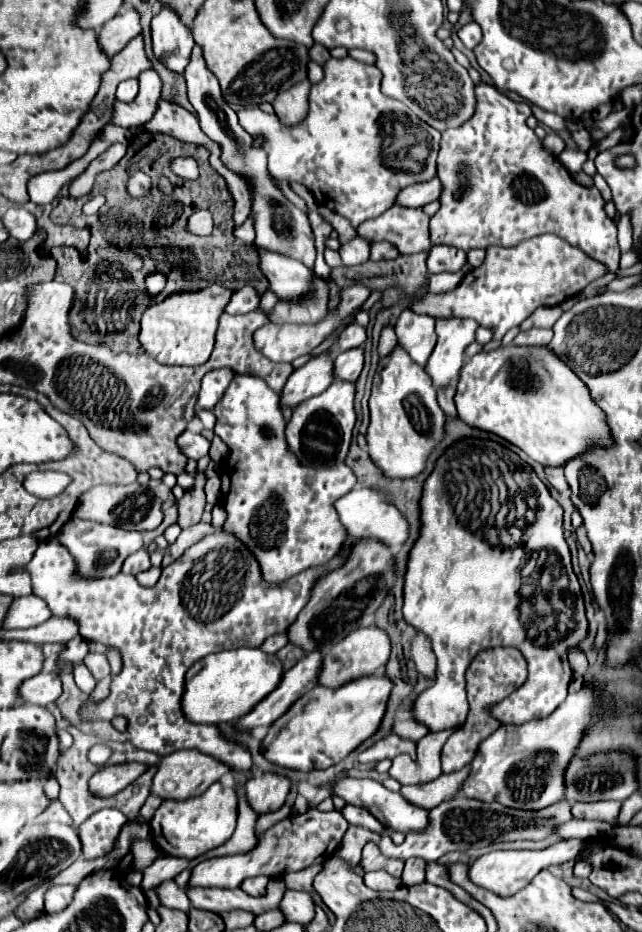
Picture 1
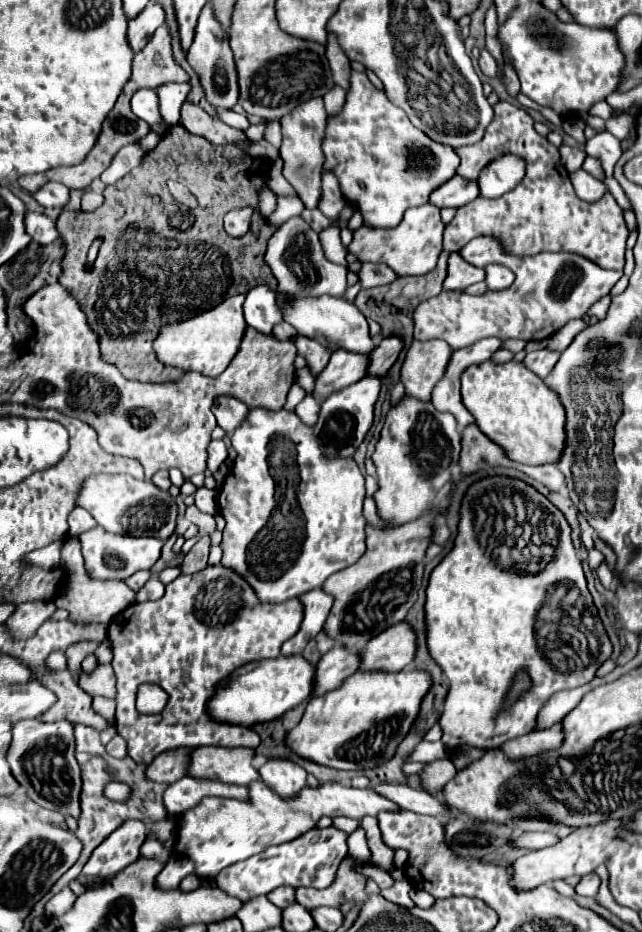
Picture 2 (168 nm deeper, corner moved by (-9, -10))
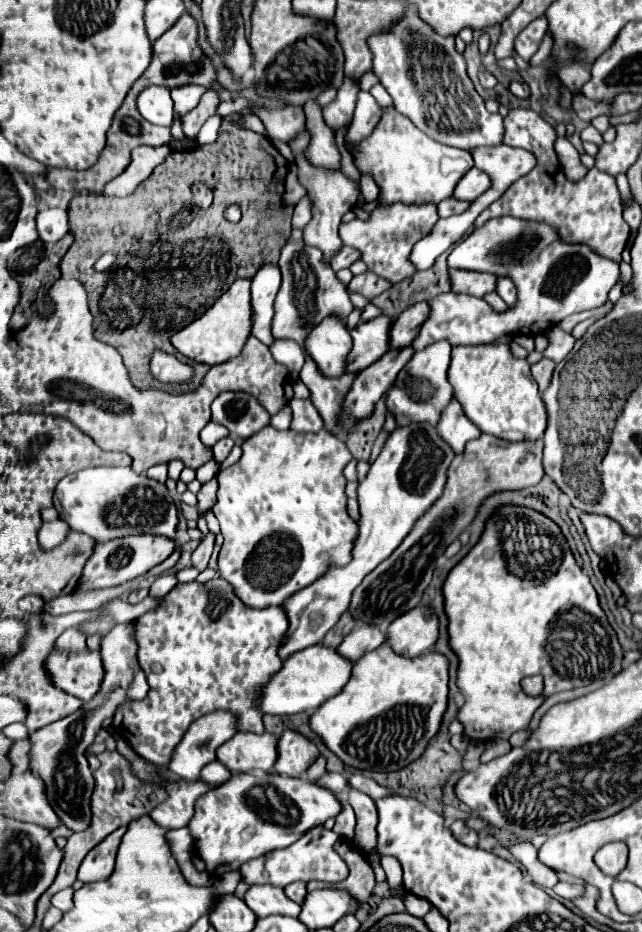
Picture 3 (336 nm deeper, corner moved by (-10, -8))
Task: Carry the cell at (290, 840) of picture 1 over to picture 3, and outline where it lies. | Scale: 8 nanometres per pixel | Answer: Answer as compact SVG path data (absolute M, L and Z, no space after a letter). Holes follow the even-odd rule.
M323 826L311 828L303 838L299 838L295 844L283 850L269 852L267 856L259 856L255 860L249 860L239 870L243 876L243 882L249 886L255 884L271 884L271 886L287 886L291 882L311 882L321 880L327 884L339 884L347 878L347 864L341 860L341 856L335 852L335 842L339 842L339 836L333 830L325 830Z

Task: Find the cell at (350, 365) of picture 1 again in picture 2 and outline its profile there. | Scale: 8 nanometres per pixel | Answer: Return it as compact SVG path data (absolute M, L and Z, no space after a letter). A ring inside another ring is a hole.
M384 338L380 342L380 346L376 346L376 350L370 352L370 366L368 366L368 374L376 374L376 376L386 376L388 368L398 360L398 354L402 352L404 342L400 338Z

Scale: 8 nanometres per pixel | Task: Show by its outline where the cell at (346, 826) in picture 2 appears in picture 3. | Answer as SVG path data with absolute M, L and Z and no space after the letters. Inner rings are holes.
M343 800L343 812L335 818L337 822L335 822L335 828L333 828L333 830L335 830L341 838L353 840L353 832L355 832L355 822L353 822L353 818L355 818L353 808Z

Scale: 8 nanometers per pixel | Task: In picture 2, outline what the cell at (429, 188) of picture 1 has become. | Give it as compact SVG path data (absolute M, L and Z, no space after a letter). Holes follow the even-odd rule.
M454 176L432 192L430 202L436 204L438 208L460 208L472 202L474 198L478 198L478 194L480 194L478 182L470 182L462 176Z

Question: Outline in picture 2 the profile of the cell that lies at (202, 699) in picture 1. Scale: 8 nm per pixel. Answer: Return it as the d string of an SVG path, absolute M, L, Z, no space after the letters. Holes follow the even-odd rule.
M278 656L274 660L256 660L220 682L216 696L210 700L210 714L218 722L254 726L282 718L288 710L294 710L310 700L314 690L316 666L304 656Z

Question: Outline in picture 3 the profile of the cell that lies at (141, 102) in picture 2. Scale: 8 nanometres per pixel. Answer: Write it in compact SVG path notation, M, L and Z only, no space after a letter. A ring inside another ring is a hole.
M147 86L137 98L137 110L145 120L157 126L171 126L173 122L173 100L169 88Z

